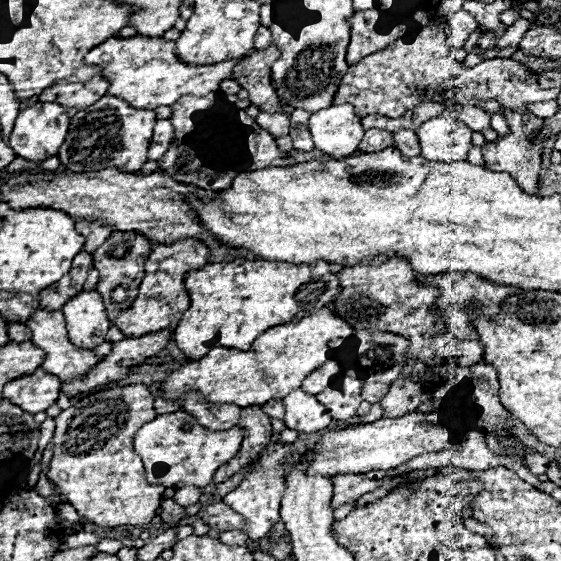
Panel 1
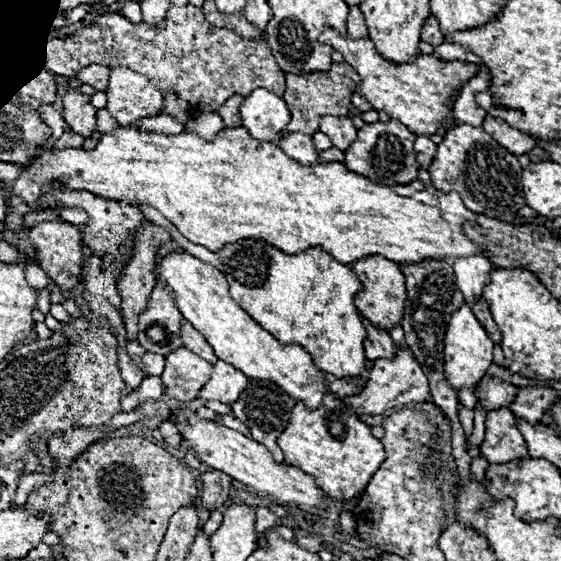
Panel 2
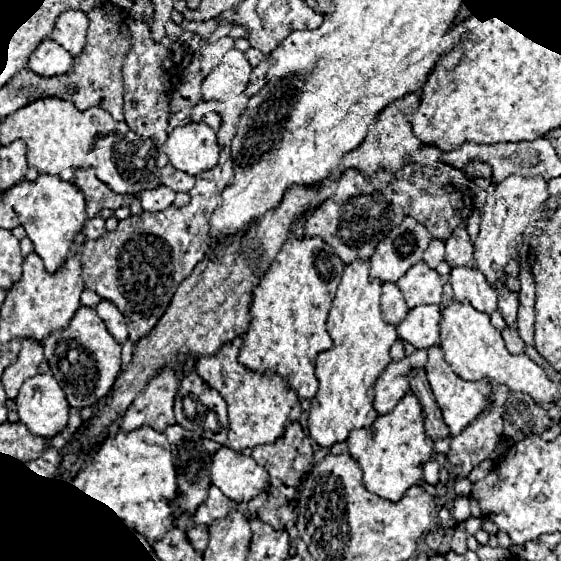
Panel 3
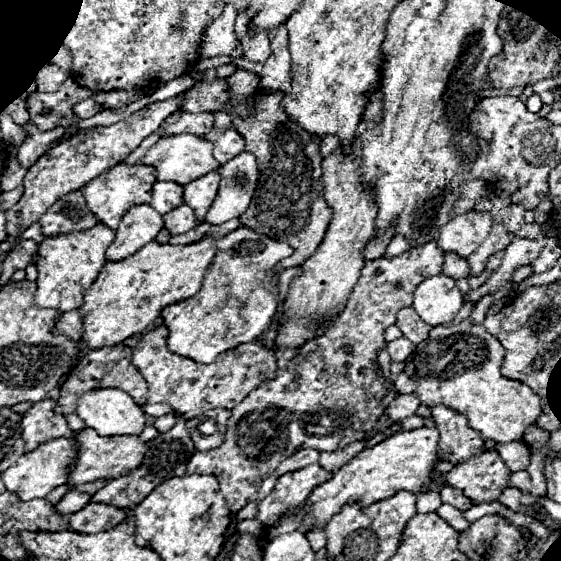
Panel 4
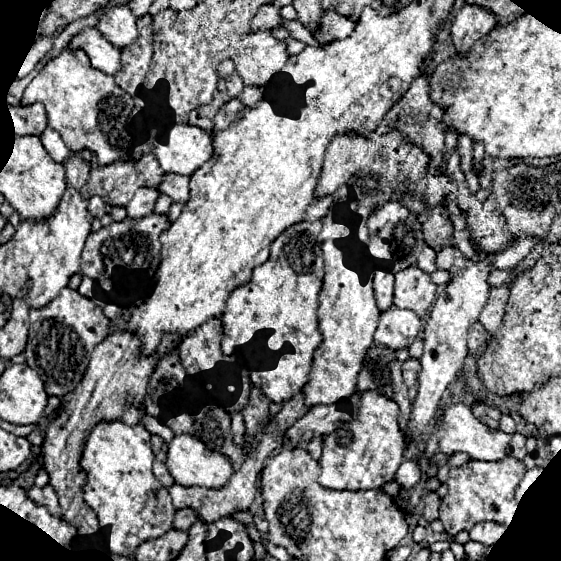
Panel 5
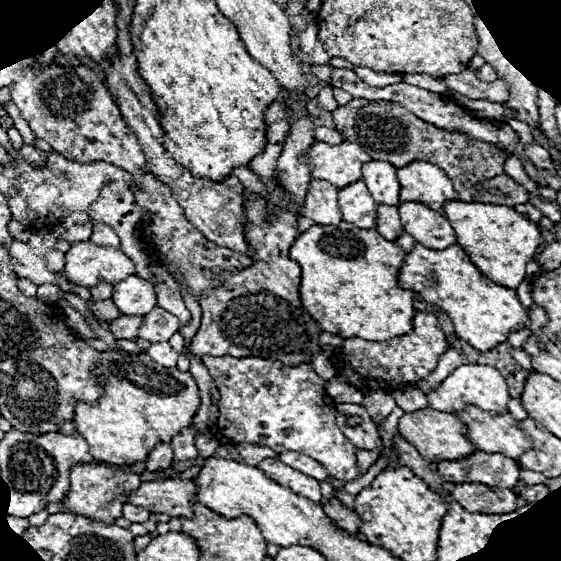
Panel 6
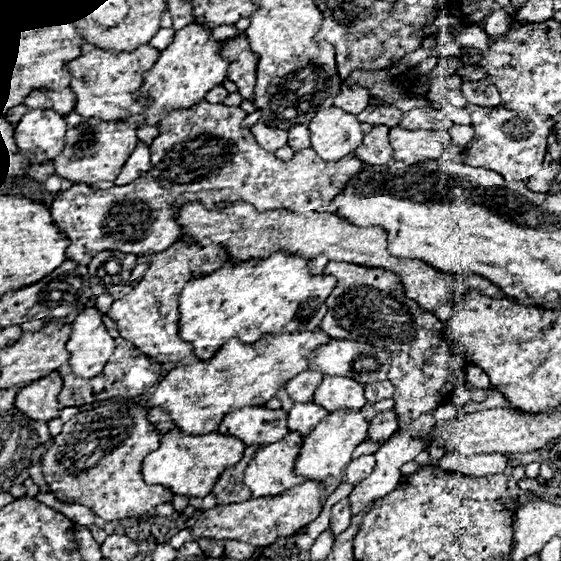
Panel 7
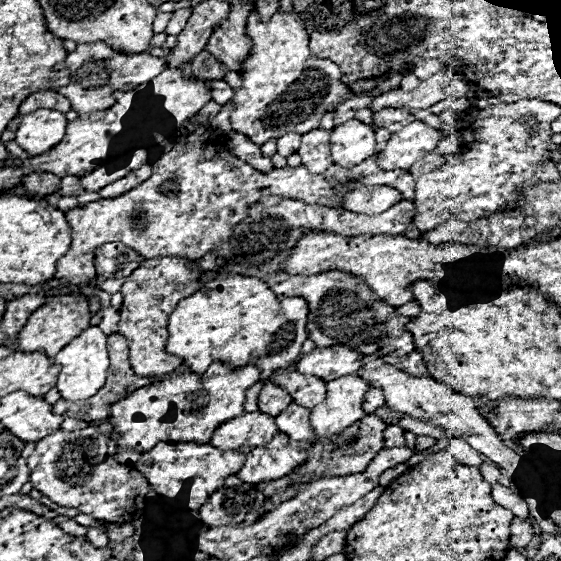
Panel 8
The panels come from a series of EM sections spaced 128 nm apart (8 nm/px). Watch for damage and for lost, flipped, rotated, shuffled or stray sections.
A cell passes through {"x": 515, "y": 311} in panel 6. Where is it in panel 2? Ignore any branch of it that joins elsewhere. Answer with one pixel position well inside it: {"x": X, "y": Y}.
{"x": 202, "y": 294}

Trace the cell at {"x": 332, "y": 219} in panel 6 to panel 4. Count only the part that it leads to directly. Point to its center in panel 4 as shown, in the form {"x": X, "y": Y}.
{"x": 237, "y": 186}

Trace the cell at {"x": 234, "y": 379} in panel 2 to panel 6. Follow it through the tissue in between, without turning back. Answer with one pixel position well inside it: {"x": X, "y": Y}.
{"x": 380, "y": 177}

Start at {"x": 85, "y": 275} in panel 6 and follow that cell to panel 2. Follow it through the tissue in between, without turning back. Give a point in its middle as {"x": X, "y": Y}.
{"x": 130, "y": 96}

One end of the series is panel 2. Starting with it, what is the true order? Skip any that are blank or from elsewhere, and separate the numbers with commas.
2, 5, 1, 3, 7, 4, 8, 6

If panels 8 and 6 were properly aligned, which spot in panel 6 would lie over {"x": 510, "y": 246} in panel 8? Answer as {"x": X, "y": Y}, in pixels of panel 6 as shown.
{"x": 118, "y": 114}

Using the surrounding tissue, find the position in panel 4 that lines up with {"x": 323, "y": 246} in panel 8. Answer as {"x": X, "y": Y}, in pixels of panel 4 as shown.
{"x": 331, "y": 262}

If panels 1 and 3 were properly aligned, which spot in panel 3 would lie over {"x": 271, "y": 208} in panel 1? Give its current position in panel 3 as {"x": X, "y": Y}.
{"x": 225, "y": 247}

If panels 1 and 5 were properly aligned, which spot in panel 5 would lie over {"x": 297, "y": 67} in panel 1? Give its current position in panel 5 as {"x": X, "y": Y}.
{"x": 112, "y": 148}

